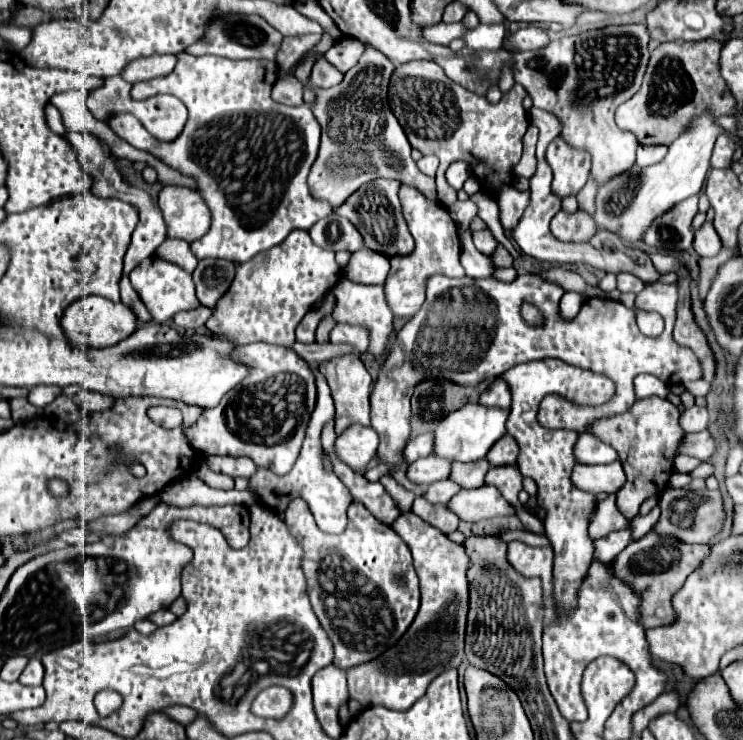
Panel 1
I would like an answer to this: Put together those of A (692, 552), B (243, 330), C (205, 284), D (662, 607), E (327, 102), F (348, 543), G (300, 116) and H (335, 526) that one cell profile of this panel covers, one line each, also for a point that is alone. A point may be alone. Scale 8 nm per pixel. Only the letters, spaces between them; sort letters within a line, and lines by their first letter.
A D
B
C
E
F
G
H

